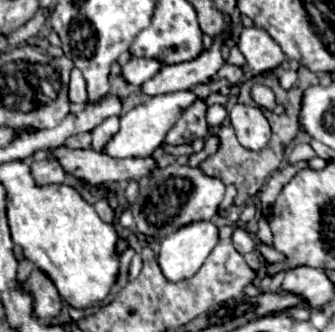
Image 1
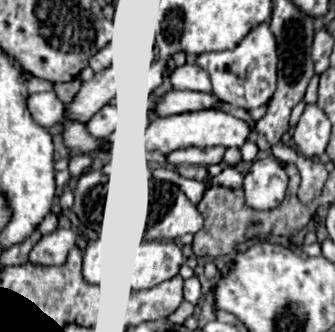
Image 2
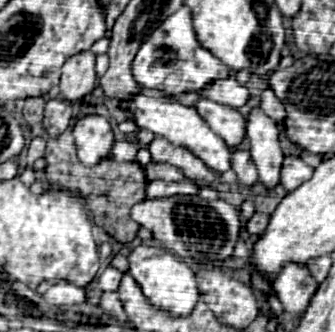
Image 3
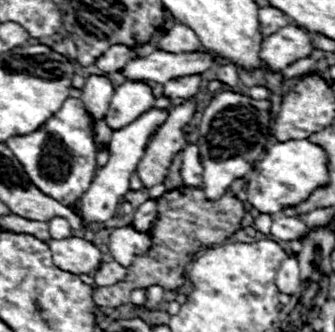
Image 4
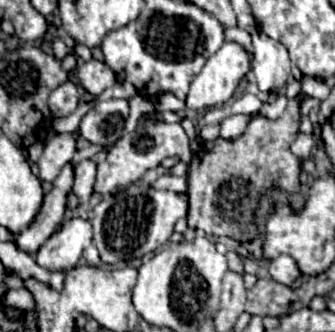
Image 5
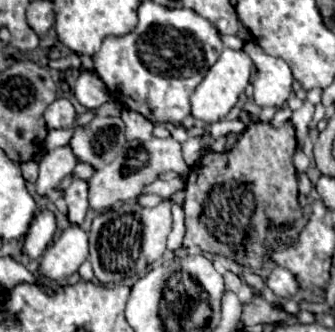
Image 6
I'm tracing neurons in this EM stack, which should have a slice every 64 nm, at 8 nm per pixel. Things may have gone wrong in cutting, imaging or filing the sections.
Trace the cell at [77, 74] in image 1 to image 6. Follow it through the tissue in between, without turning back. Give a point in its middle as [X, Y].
[60, 115]

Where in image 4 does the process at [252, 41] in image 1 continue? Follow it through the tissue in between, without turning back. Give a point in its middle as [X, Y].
[74, 256]

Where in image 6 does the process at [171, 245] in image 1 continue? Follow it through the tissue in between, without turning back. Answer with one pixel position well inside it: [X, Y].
[175, 308]

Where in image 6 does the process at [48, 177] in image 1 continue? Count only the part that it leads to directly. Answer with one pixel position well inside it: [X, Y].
[58, 163]

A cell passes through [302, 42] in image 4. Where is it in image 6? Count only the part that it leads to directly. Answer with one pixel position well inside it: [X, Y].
[61, 261]

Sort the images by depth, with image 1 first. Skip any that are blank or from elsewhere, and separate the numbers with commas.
1, 2, 3, 4, 5, 6

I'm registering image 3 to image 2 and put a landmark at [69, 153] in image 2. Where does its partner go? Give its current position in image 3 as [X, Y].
[256, 203]

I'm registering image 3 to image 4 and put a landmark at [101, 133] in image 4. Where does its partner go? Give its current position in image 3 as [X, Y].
[197, 99]

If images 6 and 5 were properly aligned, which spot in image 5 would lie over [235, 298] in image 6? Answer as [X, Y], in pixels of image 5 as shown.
[240, 283]

